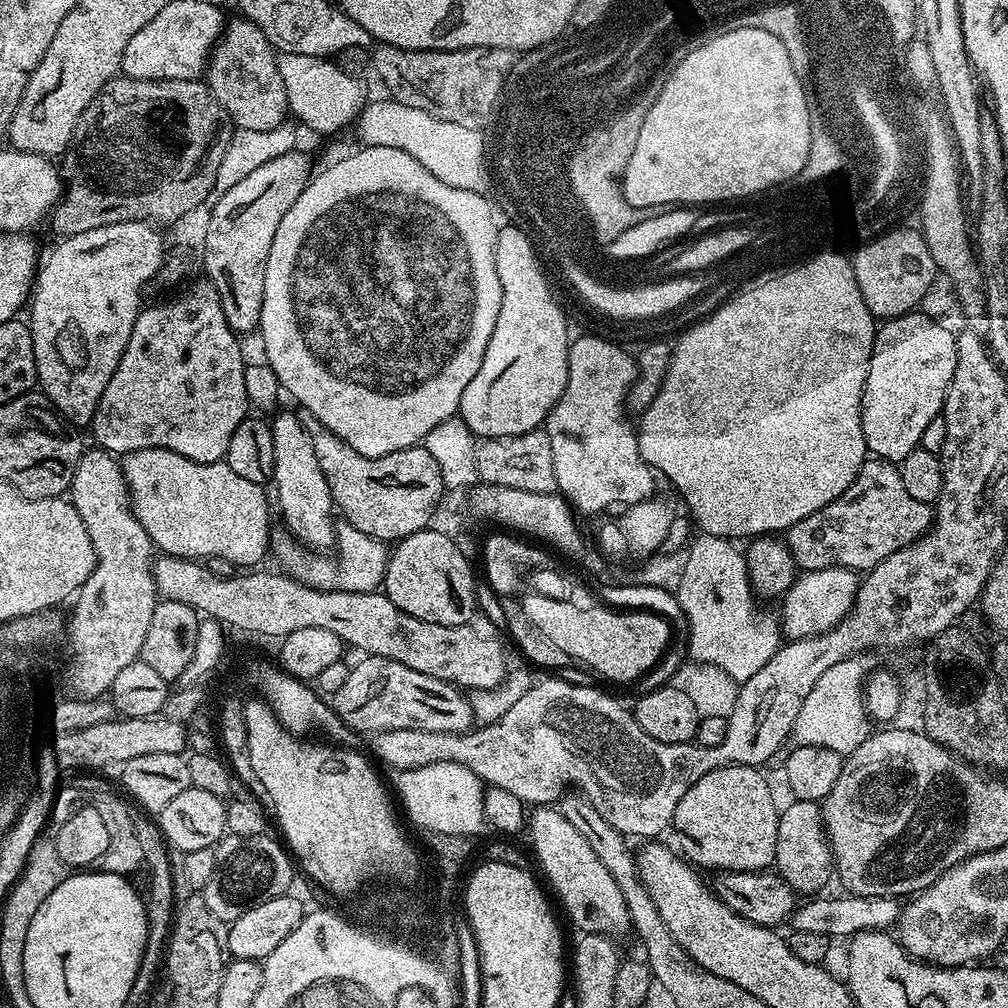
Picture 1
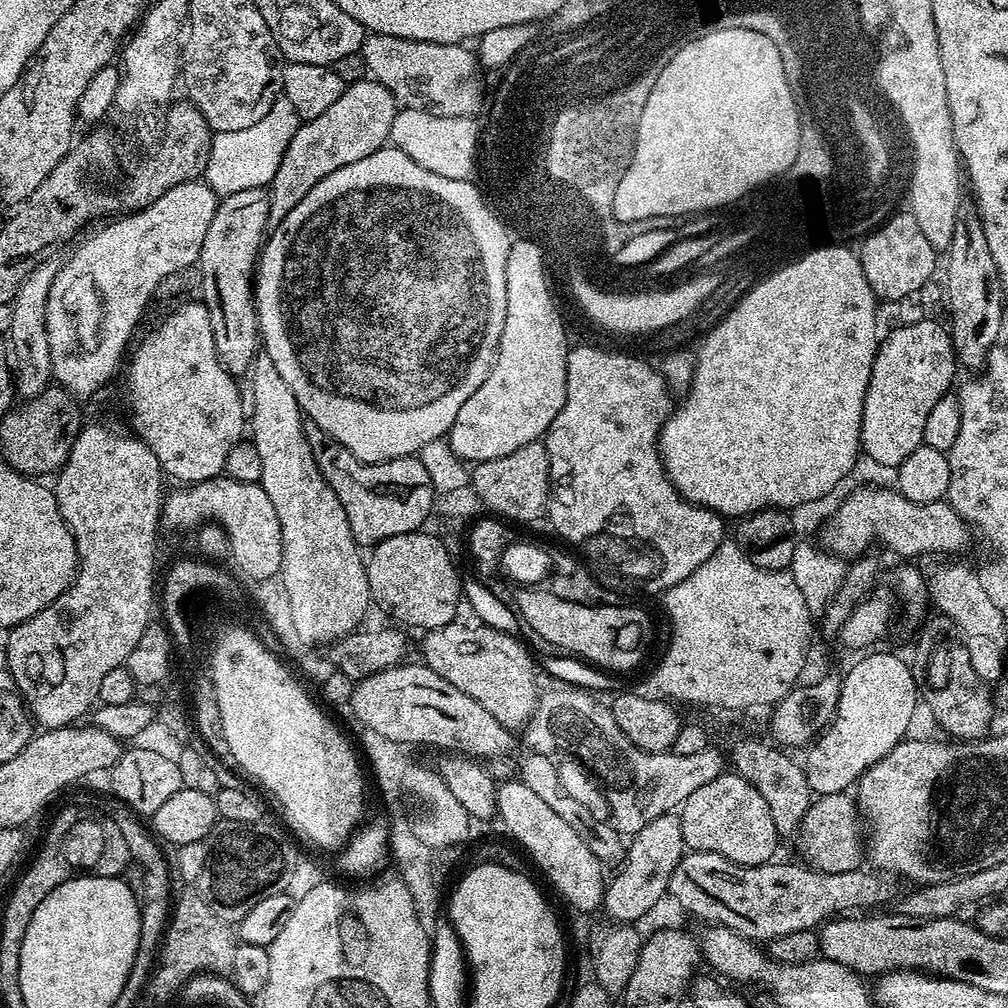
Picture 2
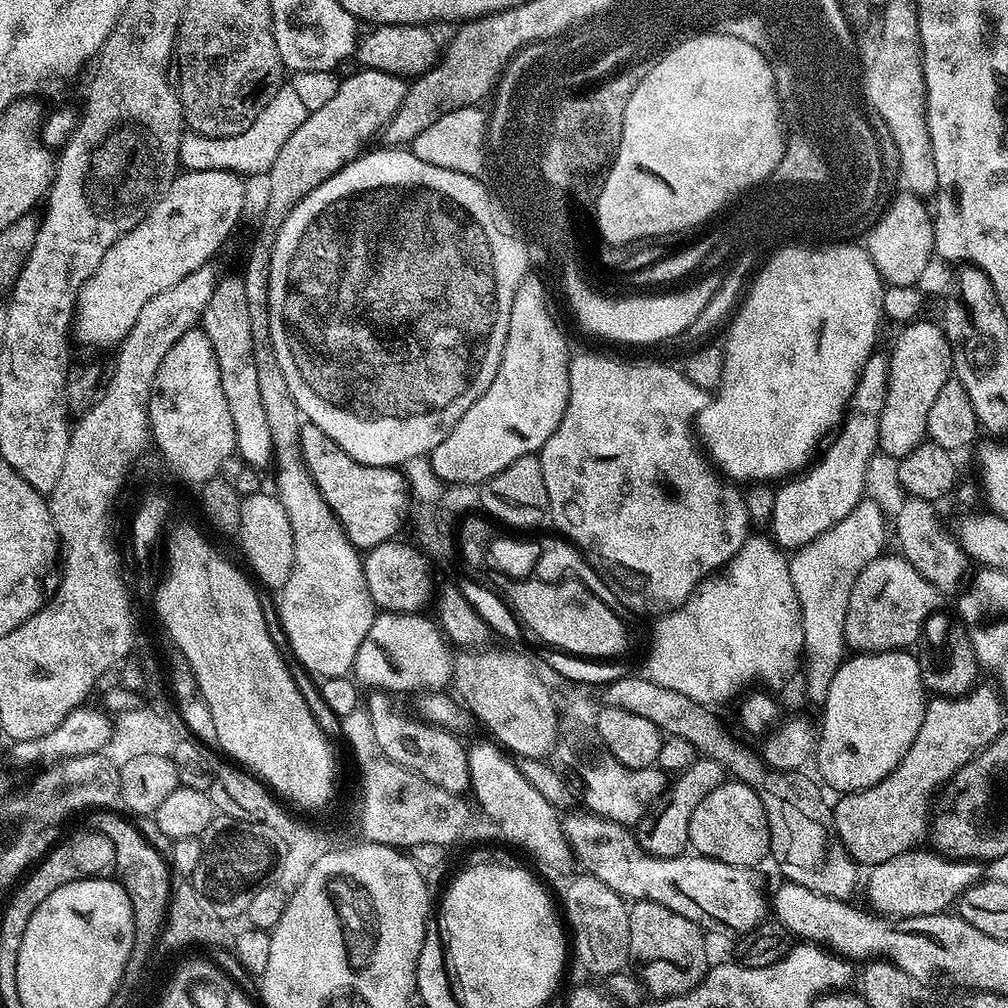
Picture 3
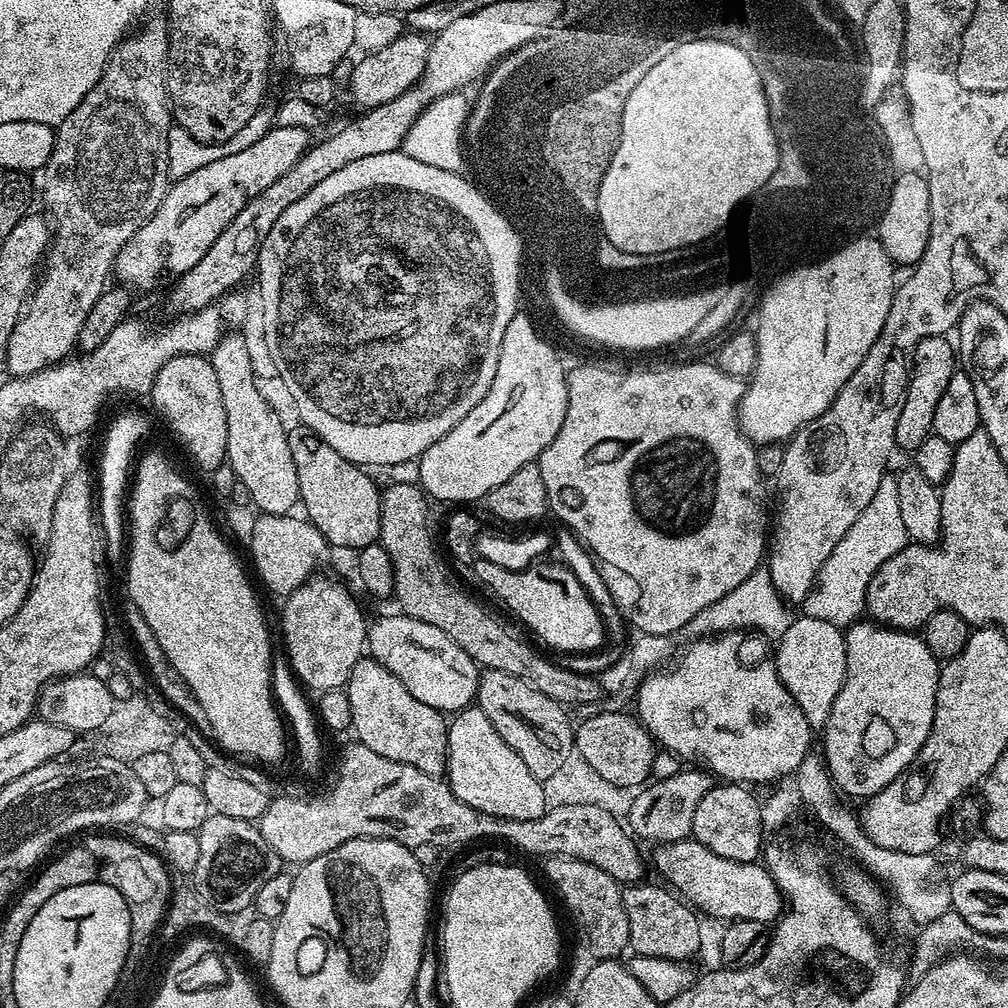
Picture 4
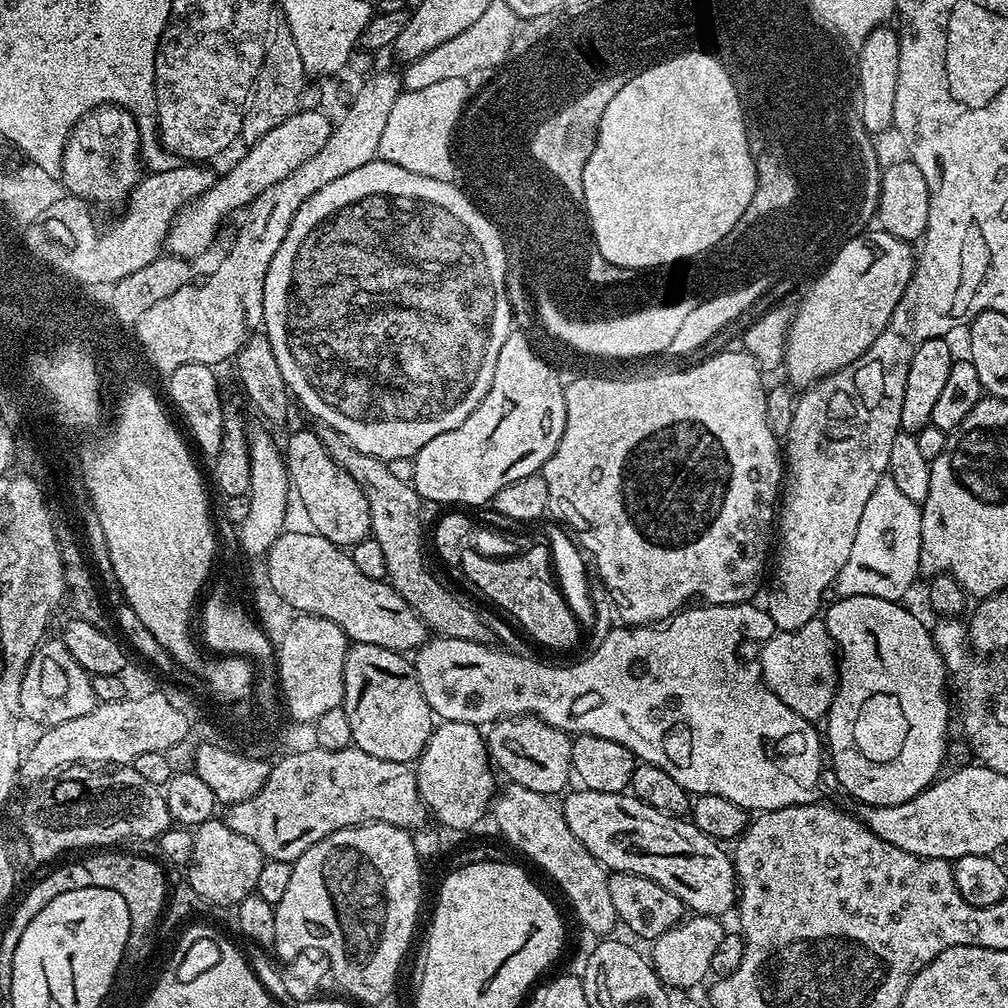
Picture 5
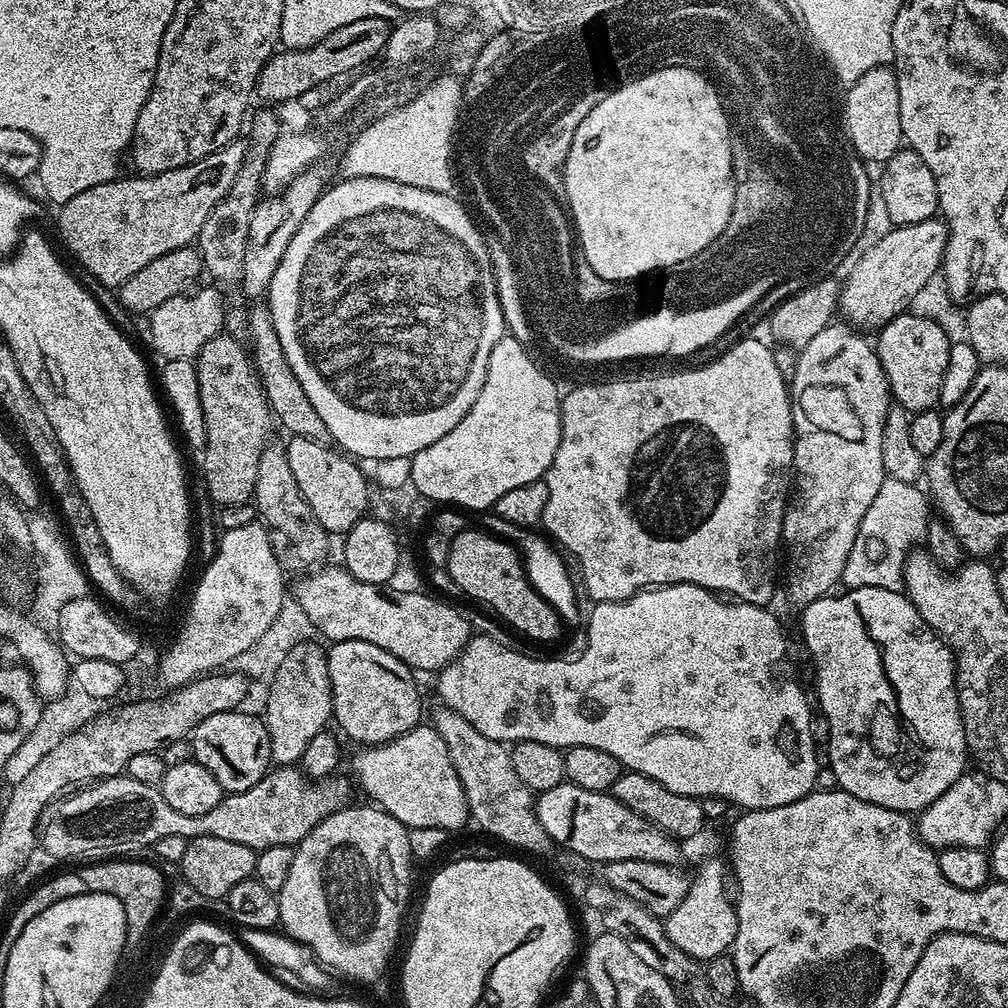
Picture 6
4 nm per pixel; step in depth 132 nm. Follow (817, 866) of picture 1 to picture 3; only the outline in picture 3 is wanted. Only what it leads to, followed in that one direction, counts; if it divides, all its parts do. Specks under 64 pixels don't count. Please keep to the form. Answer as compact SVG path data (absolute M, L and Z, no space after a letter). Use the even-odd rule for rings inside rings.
M973 687L966 696L957 698L932 698L926 706L926 714L922 718L922 726L918 730L918 738L910 742L910 750L898 762L898 766L882 782L873 788L863 788L861 792L849 792L841 795L832 808L832 821L836 824L838 838L844 843L849 856L860 866L881 864L903 852L911 852L917 847L920 839L925 839L930 828L930 807L932 791L939 784L947 785L956 771L981 752L987 744L991 744L1001 732L1005 731L1004 708L1000 705L1001 693L995 687Z

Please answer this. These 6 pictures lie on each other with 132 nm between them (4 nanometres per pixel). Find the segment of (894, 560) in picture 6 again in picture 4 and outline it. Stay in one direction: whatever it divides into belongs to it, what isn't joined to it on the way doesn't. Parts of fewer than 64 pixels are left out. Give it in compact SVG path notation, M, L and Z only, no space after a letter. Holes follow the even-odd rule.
M886 474L882 482L878 482L878 490L874 490L874 498L870 498L866 510L858 514L854 526L842 534L842 542L838 542L830 558L826 558L822 570L816 576L816 584L804 600L803 615L830 622L841 630L857 623L866 612L864 599L870 578L878 574L882 562L894 558L894 554L898 554L898 550L905 548L909 542L898 503L896 476Z

